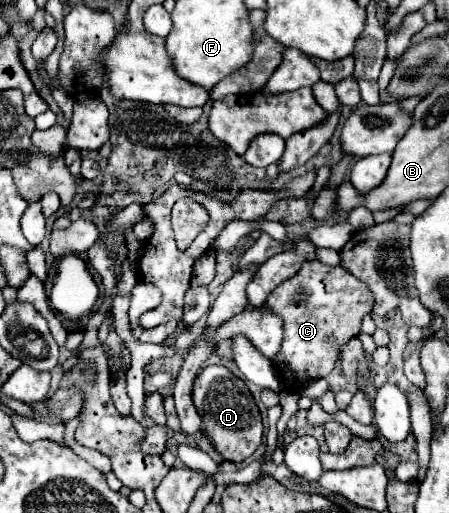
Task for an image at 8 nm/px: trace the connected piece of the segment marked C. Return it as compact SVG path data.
M318 259L308 261L302 269L276 287L264 307L274 311L284 319L284 343L276 359L276 371L282 387L290 391L300 391L310 379L326 377L338 357L340 345L344 341L358 337L360 323L374 307L374 297L370 289L352 277L342 265L326 265Z

